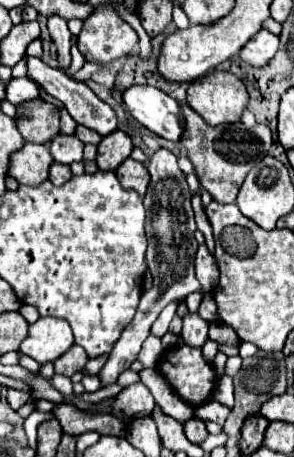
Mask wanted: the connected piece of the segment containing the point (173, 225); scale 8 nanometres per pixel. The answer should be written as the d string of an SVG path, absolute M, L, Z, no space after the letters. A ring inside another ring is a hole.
M161 148L153 154L153 158L147 164L147 170L151 174L151 182L145 194L145 208L147 208L147 240L149 240L149 248L147 248L147 266L149 272L153 274L153 288L143 292L139 308L135 318L131 320L131 324L123 330L121 338L117 340L115 348L111 350L111 356L107 360L107 364L101 368L99 376L101 376L101 384L113 384L117 380L117 376L129 368L129 364L137 358L141 344L145 342L145 338L149 336L149 328L151 324L157 320L159 312L176 300L186 298L187 295L195 290L201 290L197 278L195 278L195 254L197 254L197 240L195 240L195 220L193 220L193 210L191 210L191 192L189 186L185 182L185 174L179 170L177 166L177 158L175 154L171 154L169 150ZM159 212L171 212L171 222L165 226L165 222L161 222L161 228L155 228L153 234L153 224L159 218Z

